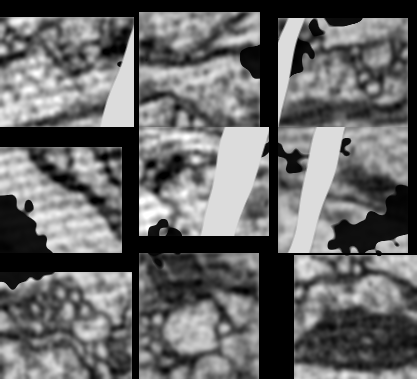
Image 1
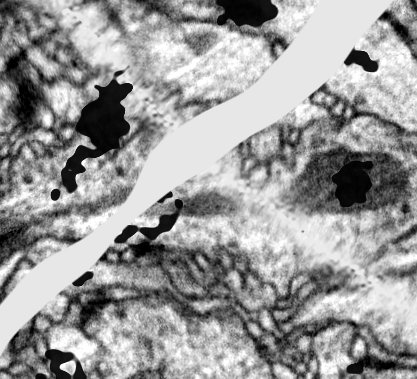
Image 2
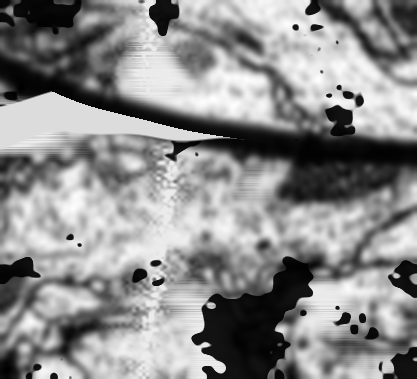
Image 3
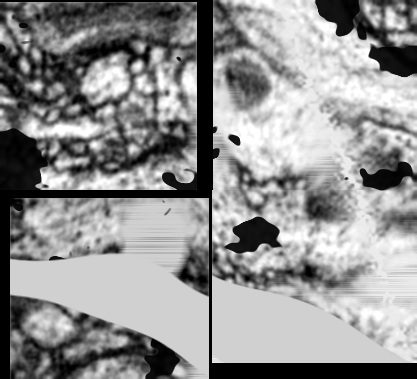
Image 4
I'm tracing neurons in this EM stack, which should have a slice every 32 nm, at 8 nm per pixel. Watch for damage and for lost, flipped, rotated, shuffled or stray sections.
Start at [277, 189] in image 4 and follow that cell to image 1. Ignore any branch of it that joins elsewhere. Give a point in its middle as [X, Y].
[377, 59]

